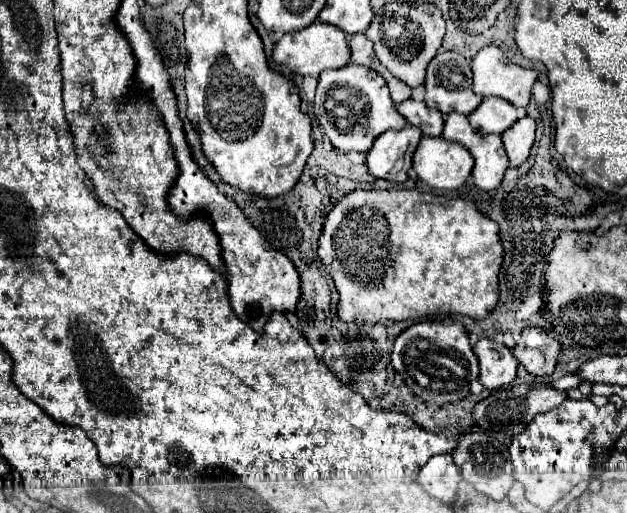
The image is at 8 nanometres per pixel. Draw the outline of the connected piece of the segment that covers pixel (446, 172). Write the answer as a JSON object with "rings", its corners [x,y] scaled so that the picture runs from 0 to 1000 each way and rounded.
{"rings":[[[676,265],[663,292],[660,331],[673,355],[699,370],[730,370],[753,339],[753,300],[705,265]]]}

